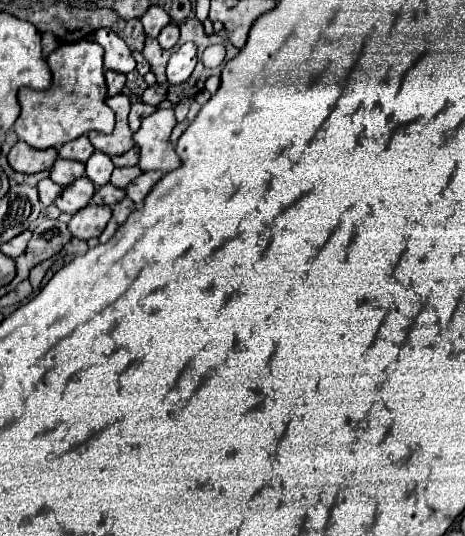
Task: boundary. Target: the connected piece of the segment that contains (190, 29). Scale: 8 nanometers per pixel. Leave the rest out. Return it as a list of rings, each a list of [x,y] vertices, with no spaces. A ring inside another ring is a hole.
[[[192,16],[182,22],[182,42],[188,42],[188,40],[196,42],[199,53],[204,52],[204,48],[208,48],[208,46],[212,46],[212,44],[224,44],[226,50],[228,50],[228,56],[226,56],[226,58],[234,58],[234,56],[240,52],[240,50],[234,48],[226,38],[222,38],[222,36],[218,36],[218,34],[206,36],[206,34],[204,34],[204,28],[202,28],[202,22],[198,22],[198,20],[192,18]]]

